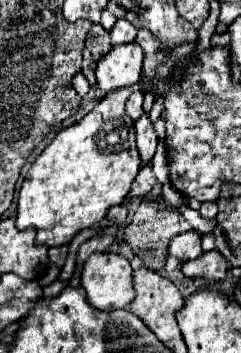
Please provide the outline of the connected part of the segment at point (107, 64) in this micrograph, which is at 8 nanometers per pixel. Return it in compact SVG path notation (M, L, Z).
M138 43L114 45L96 65L96 81L102 91L134 85L142 75L142 49Z

